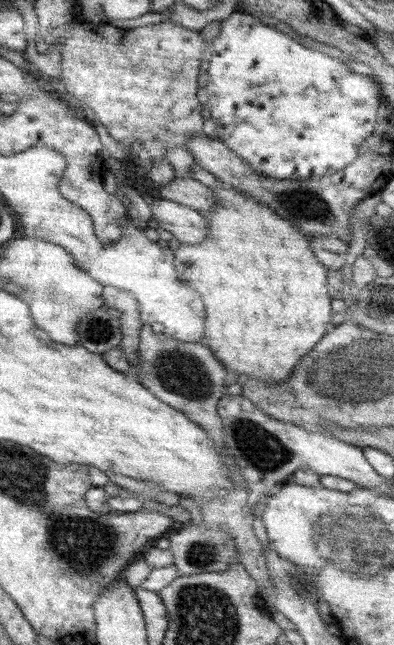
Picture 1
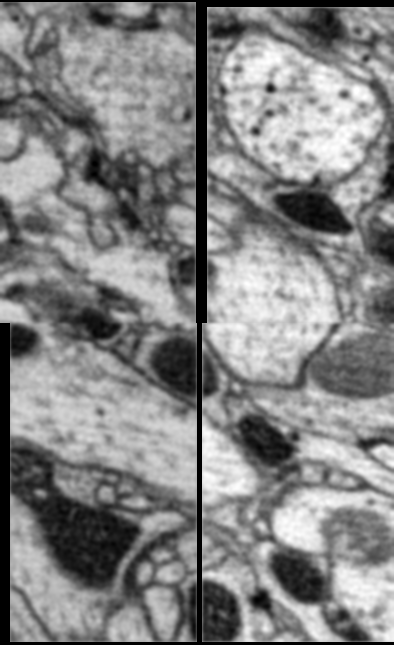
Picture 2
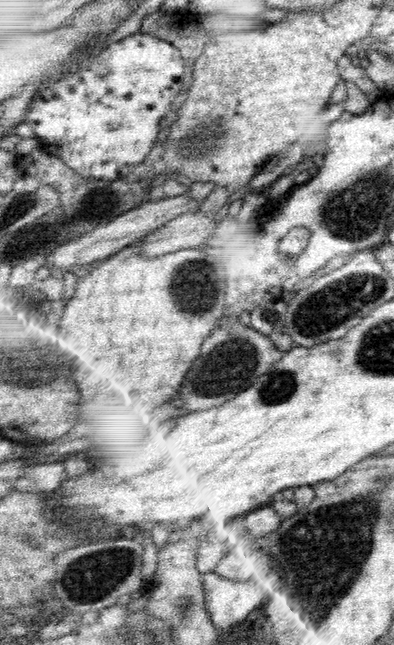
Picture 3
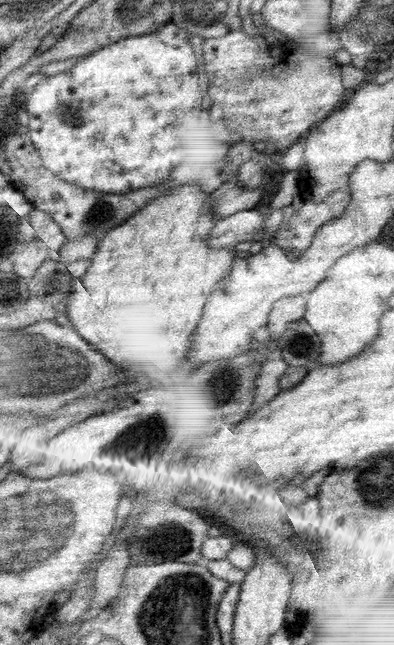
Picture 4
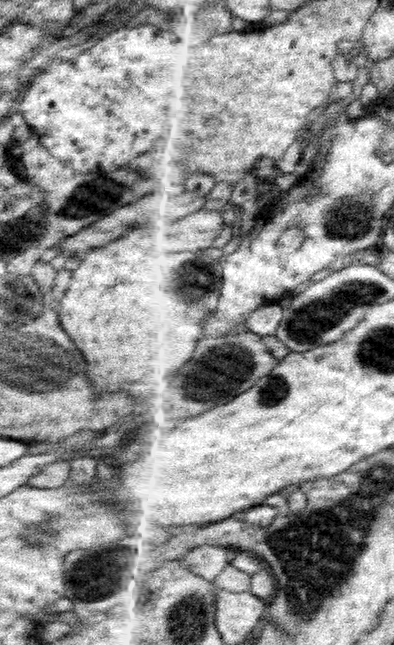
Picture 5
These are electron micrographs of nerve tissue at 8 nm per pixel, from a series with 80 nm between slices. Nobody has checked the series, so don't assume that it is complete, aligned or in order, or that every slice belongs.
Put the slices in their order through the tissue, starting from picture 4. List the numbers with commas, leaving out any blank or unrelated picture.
4, 1, 2, 5, 3

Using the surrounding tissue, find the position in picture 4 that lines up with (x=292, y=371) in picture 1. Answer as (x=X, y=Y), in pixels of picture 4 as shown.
(x=101, y=365)

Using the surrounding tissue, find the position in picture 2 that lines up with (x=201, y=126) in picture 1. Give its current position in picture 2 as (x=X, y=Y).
(x=211, y=132)

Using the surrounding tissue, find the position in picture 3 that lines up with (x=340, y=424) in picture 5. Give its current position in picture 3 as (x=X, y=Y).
(x=344, y=422)

